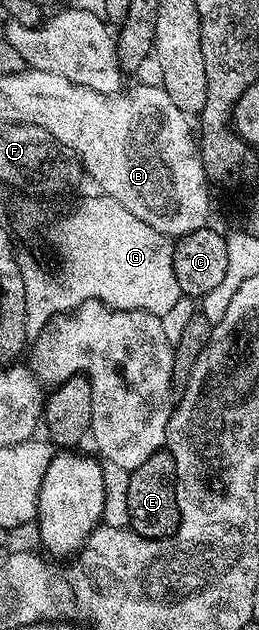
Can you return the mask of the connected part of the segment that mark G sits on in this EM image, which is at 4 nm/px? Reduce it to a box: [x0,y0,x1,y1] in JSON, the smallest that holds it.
[17,194,181,327]

